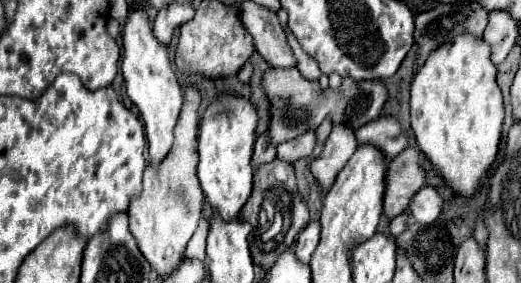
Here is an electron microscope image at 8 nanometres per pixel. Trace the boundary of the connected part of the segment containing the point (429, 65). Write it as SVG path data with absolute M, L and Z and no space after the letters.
M469 33L435 49L411 81L411 129L419 151L439 171L447 187L459 197L473 197L481 187L487 171L497 159L503 131L503 97L497 85L497 67L489 61L489 45Z

